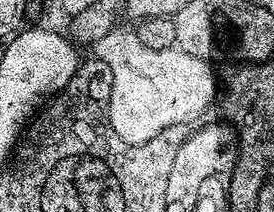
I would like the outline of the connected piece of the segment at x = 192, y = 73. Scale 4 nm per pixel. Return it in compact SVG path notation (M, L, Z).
M115 28L109 30L104 36L100 36L100 40L96 40L92 43L92 54L93 57L104 60L104 64L108 64L109 70L112 72L112 96L110 97L110 108L108 111L109 124L111 131L114 132L115 136L118 137L118 141L123 147L128 148L128 146L142 146L145 144L149 138L154 138L157 136L161 130L170 130L173 126L182 126L185 124L189 118L198 118L210 105L215 105L216 99L220 94L220 78L214 75L214 70L209 61L205 58L197 58L196 56L188 56L188 52L184 52L180 49L172 50L153 50L152 48L146 47L146 45L140 40L137 29L130 28L130 30L121 30L121 28Z

